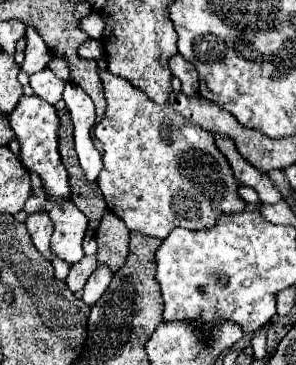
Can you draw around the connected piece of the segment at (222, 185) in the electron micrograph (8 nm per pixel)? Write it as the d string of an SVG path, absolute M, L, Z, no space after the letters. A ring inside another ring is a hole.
M100 70L100 80L106 96L106 114L96 124L94 136L102 142L102 162L104 168L98 176L100 194L104 196L108 210L124 220L130 232L140 232L152 238L166 238L176 226L188 230L210 228L220 214L244 210L244 200L238 196L238 182L232 176L232 168L224 154L216 148L212 134L200 126L188 122L180 112L172 110L170 104L160 106L142 90L132 88L132 84L110 70Z

